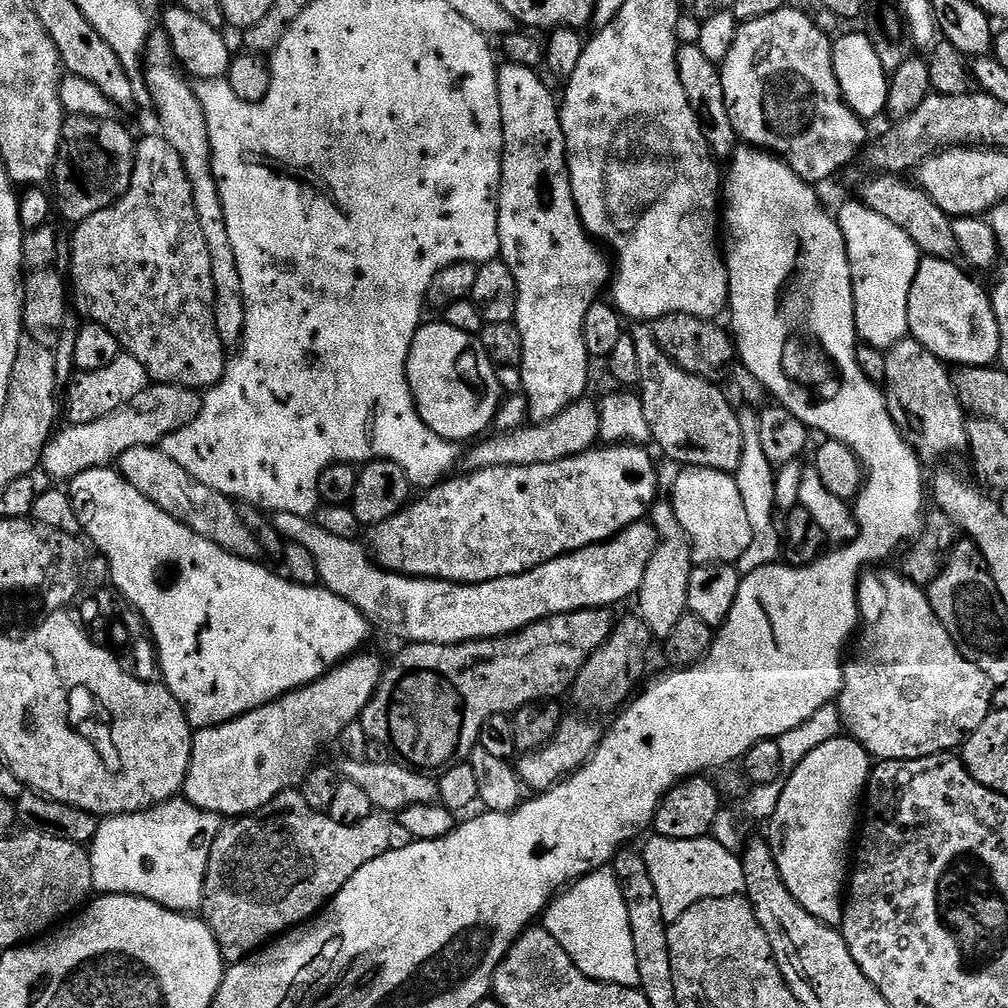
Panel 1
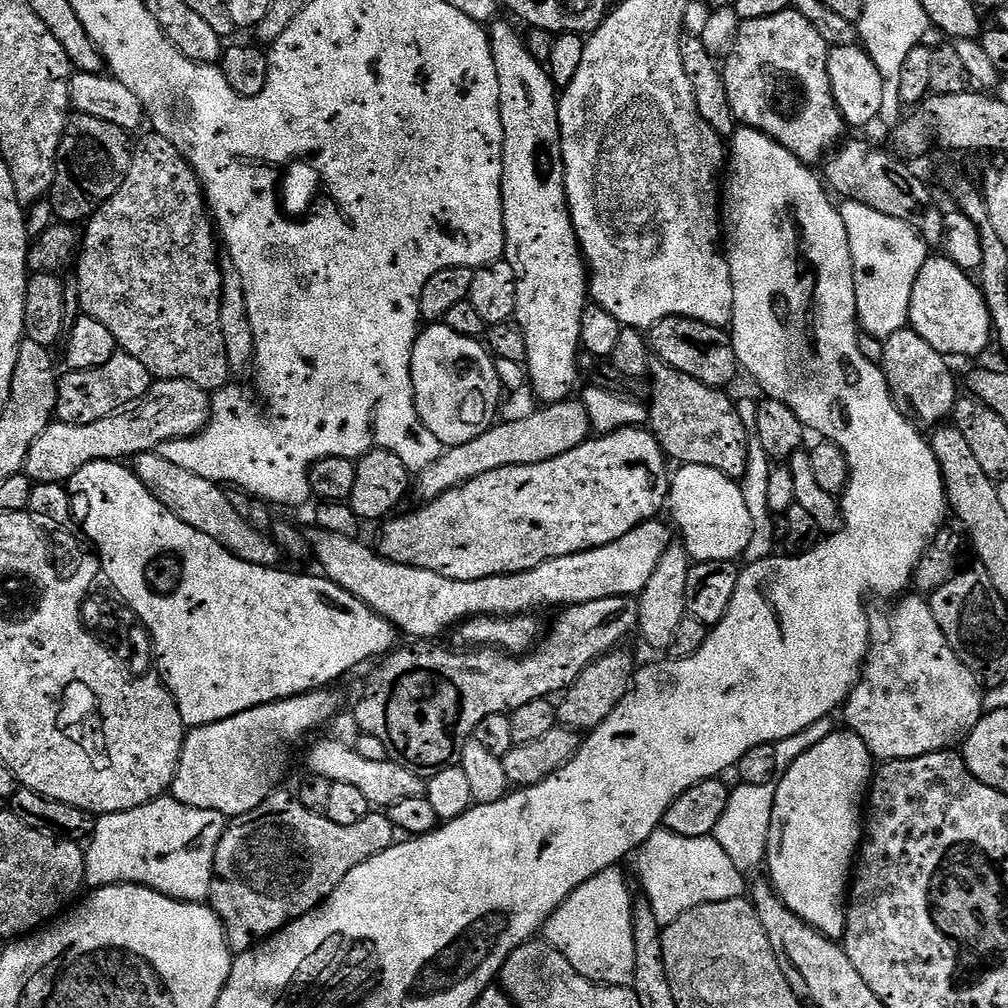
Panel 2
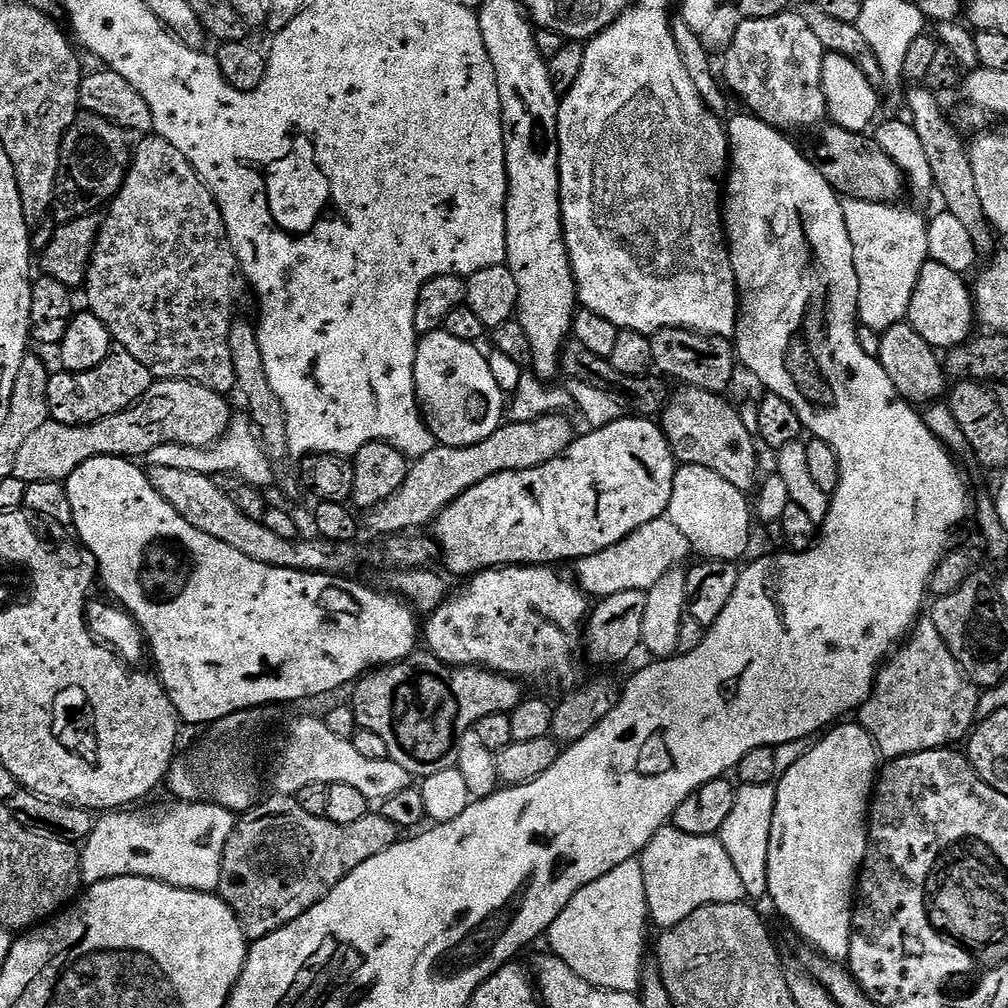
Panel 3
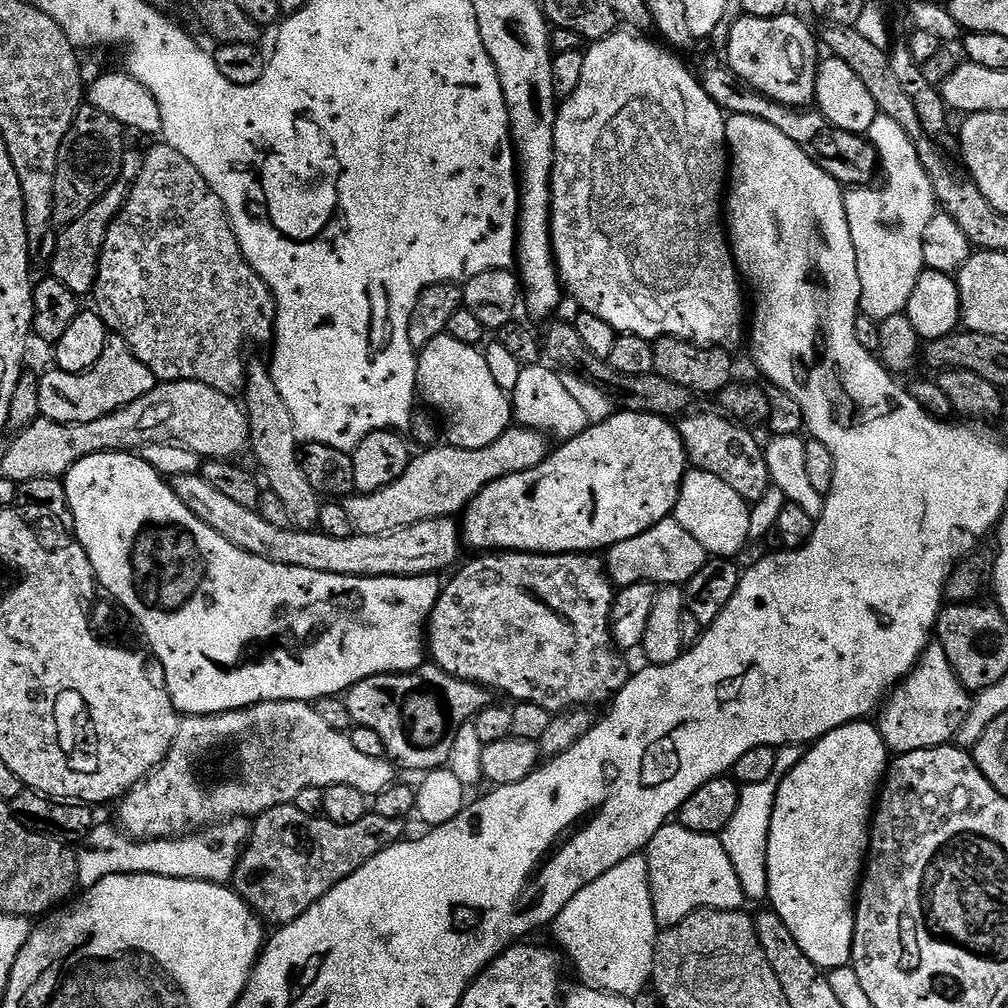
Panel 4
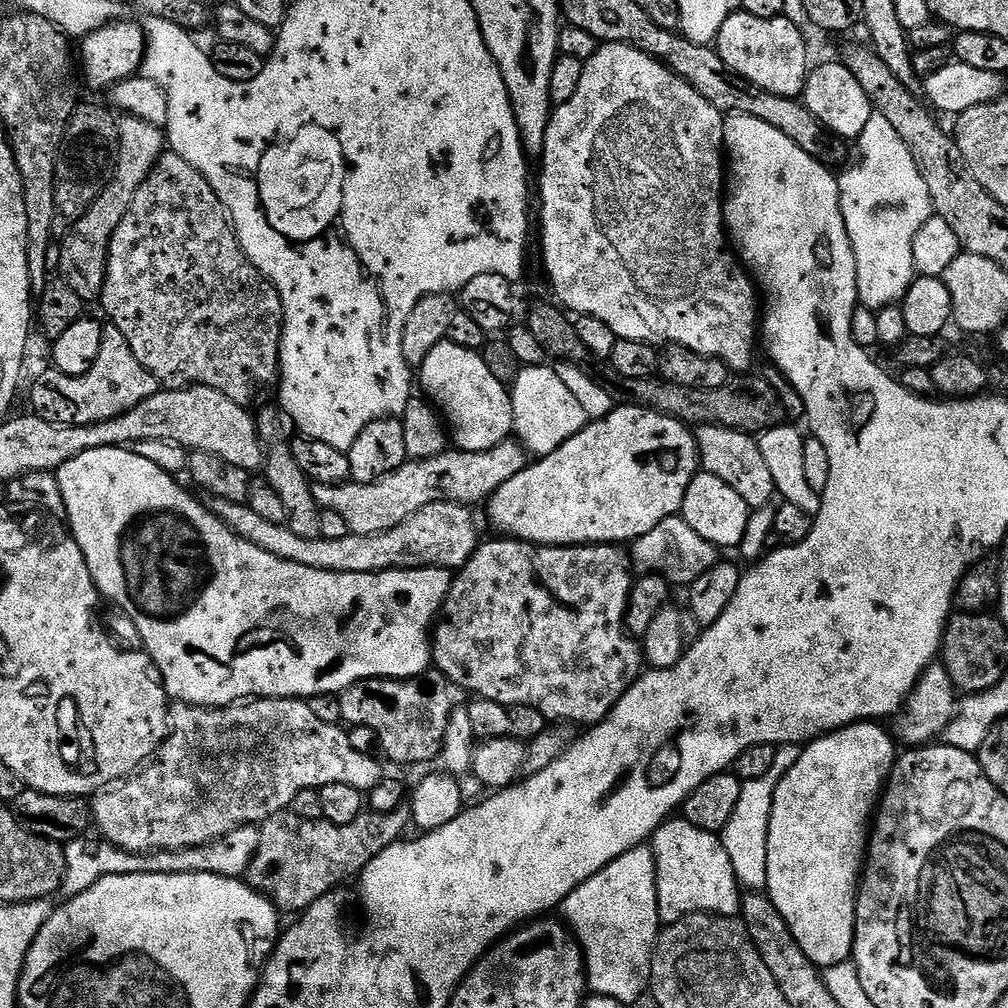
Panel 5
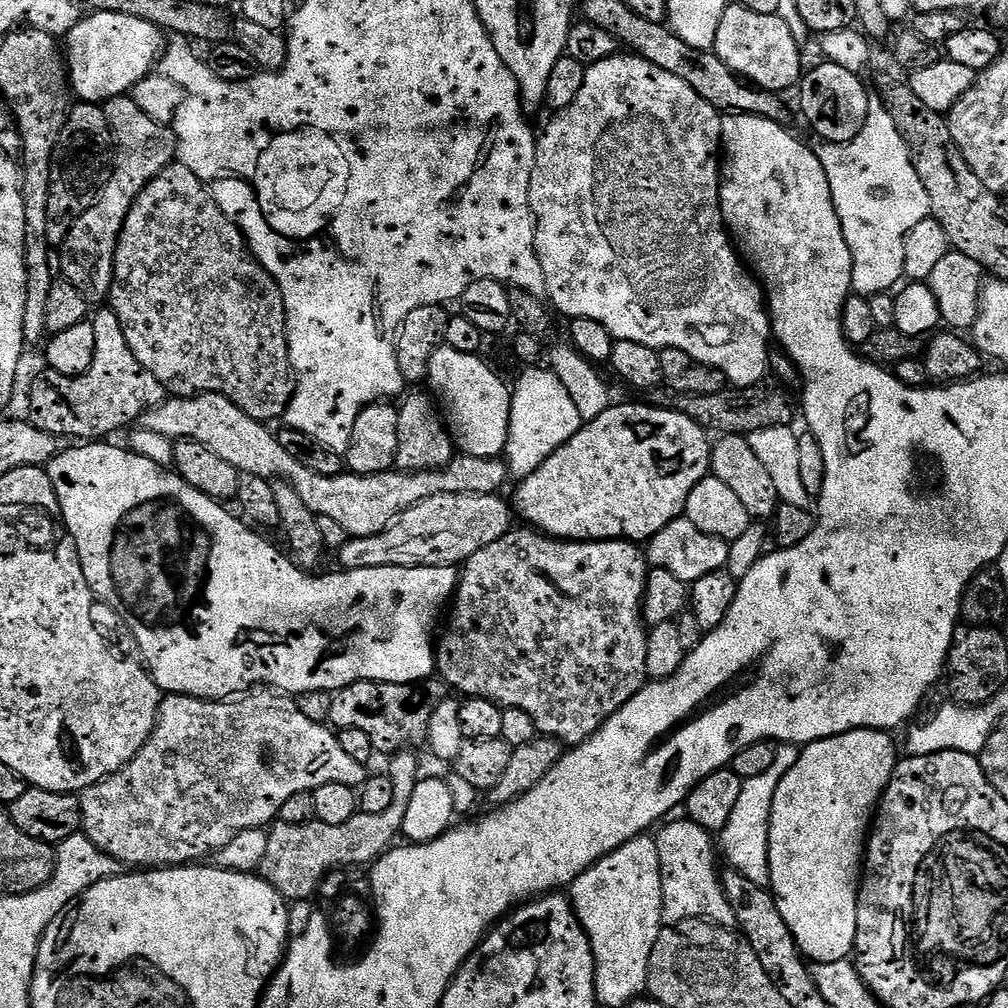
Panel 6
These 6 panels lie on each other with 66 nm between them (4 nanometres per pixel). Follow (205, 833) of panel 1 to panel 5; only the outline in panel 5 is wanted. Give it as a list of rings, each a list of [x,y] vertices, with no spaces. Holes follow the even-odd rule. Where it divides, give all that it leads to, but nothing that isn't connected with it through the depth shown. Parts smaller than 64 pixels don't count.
[[[247,824],[241,828],[230,830],[230,834],[226,834],[221,840],[216,840],[213,844],[203,844],[200,848],[141,854],[127,852],[106,839],[85,834],[76,840],[69,840],[67,844],[63,845],[66,874],[62,892],[65,897],[71,898],[90,890],[90,886],[94,886],[94,882],[98,882],[102,878],[129,876],[135,872],[213,872],[226,878],[240,878],[247,873],[250,862],[254,862],[254,854],[258,854],[259,841],[259,827],[255,824]]]

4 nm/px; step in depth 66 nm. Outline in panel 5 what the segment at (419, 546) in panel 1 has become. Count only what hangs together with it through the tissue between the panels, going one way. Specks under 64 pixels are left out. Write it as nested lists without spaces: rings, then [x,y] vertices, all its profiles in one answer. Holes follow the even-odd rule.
[[[616,406],[613,407],[610,414],[606,414],[604,420],[591,421],[581,432],[574,434],[574,438],[570,438],[562,446],[558,446],[558,450],[554,450],[549,456],[539,457],[535,462],[529,463],[527,468],[523,468],[518,474],[514,474],[514,478],[510,478],[510,482],[502,482],[502,486],[498,486],[498,490],[486,502],[488,520],[500,531],[497,533],[501,537],[525,540],[531,544],[563,544],[565,546],[574,544],[615,544],[624,546],[642,538],[642,534],[650,534],[650,530],[654,530],[654,526],[658,526],[658,522],[662,522],[666,517],[677,515],[682,502],[686,498],[686,490],[699,471],[701,471],[700,455],[696,449],[693,429],[689,425],[650,410]]]

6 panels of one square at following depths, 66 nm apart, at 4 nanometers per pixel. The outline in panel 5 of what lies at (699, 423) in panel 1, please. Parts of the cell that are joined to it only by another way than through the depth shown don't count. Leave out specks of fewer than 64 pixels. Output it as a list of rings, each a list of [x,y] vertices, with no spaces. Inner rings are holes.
[[[713,424],[697,427],[694,435],[703,471],[714,474],[714,478],[722,478],[726,486],[738,490],[750,510],[767,508],[773,503],[776,487],[770,478],[766,461],[762,458],[759,439],[755,435]]]

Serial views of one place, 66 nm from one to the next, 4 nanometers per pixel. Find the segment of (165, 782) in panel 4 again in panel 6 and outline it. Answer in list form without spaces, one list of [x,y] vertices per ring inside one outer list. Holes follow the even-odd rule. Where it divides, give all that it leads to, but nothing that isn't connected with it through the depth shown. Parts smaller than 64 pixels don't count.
[[[252,690],[239,698],[226,700],[200,700],[197,696],[178,696],[168,694],[161,699],[160,716],[152,731],[152,737],[138,750],[138,754],[121,772],[99,780],[94,786],[79,793],[82,806],[82,831],[84,835],[98,846],[110,858],[120,861],[121,865],[133,864],[136,870],[155,870],[169,866],[188,866],[193,862],[204,862],[207,858],[215,857],[222,846],[230,846],[242,830],[251,828],[267,829],[279,817],[283,806],[296,794],[315,792],[318,786],[326,786],[330,782],[342,782],[346,786],[359,789],[360,785],[368,779],[369,769],[365,765],[354,762],[346,750],[342,750],[339,735],[328,724],[310,722],[306,714],[302,714],[299,703],[291,695],[275,690]]]

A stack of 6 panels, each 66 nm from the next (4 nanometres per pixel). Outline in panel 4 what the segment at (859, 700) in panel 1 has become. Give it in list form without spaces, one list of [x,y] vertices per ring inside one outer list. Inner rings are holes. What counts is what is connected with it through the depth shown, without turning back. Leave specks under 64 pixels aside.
[[[939,642],[929,643],[911,672],[888,693],[879,709],[878,727],[889,753],[942,748],[955,741],[972,702],[973,697],[954,674],[954,666],[950,666],[946,650]]]

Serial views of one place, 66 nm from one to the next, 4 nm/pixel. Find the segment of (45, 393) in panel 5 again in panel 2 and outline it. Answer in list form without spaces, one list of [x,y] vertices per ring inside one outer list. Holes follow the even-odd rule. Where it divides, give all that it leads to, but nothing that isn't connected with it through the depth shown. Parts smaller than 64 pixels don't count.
[[[117,350],[106,362],[106,366],[94,366],[94,370],[68,370],[59,377],[56,385],[55,419],[61,424],[89,424],[98,422],[98,418],[106,418],[120,409],[129,407],[144,395],[154,383],[153,376],[146,366],[138,362],[129,352]]]

